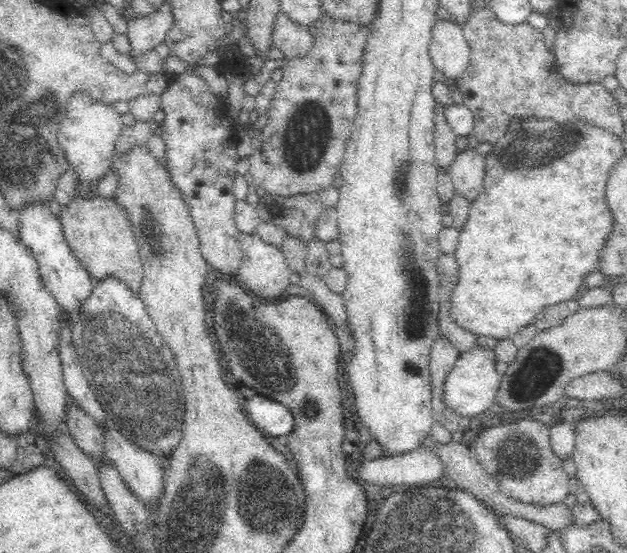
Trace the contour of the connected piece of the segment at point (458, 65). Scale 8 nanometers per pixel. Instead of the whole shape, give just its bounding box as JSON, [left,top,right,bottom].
[428,20,470,80]

